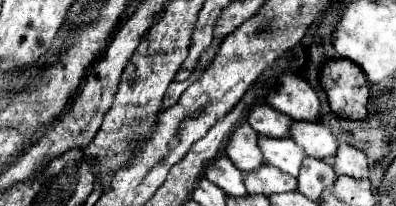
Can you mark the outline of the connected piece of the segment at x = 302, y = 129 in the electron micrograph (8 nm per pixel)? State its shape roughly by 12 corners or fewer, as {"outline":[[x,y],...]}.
{"outline":[[292,121],[290,137],[316,159],[334,157],[336,135],[320,121]]}

